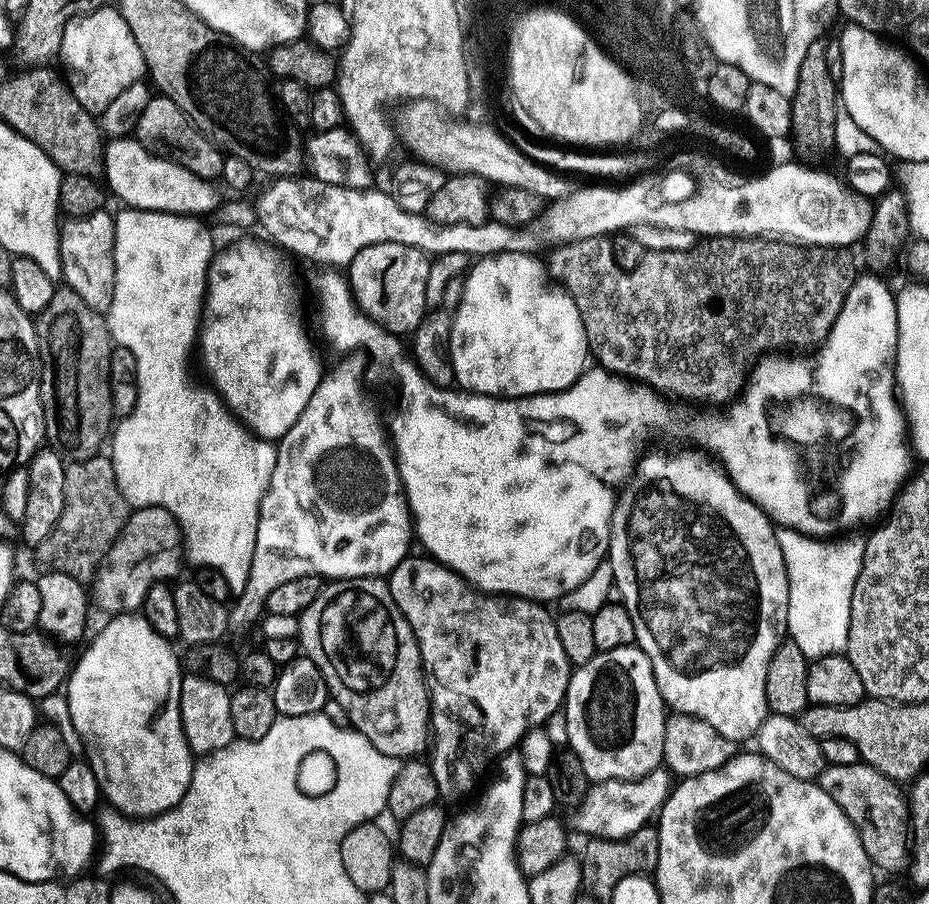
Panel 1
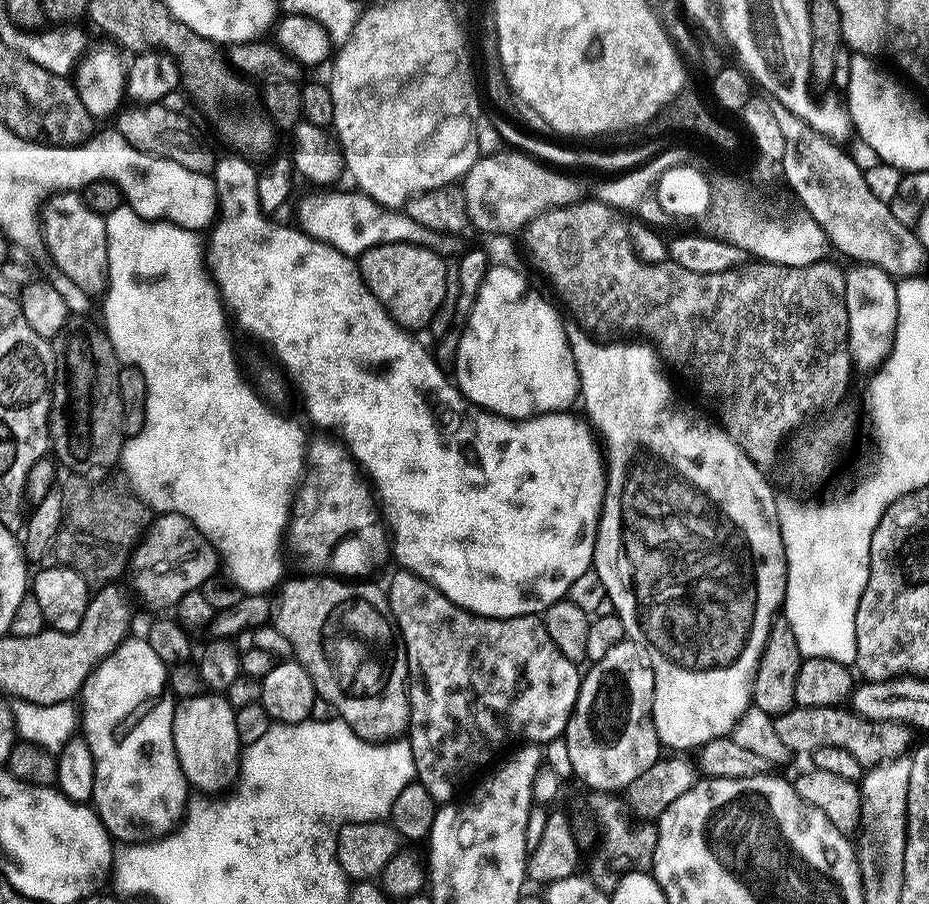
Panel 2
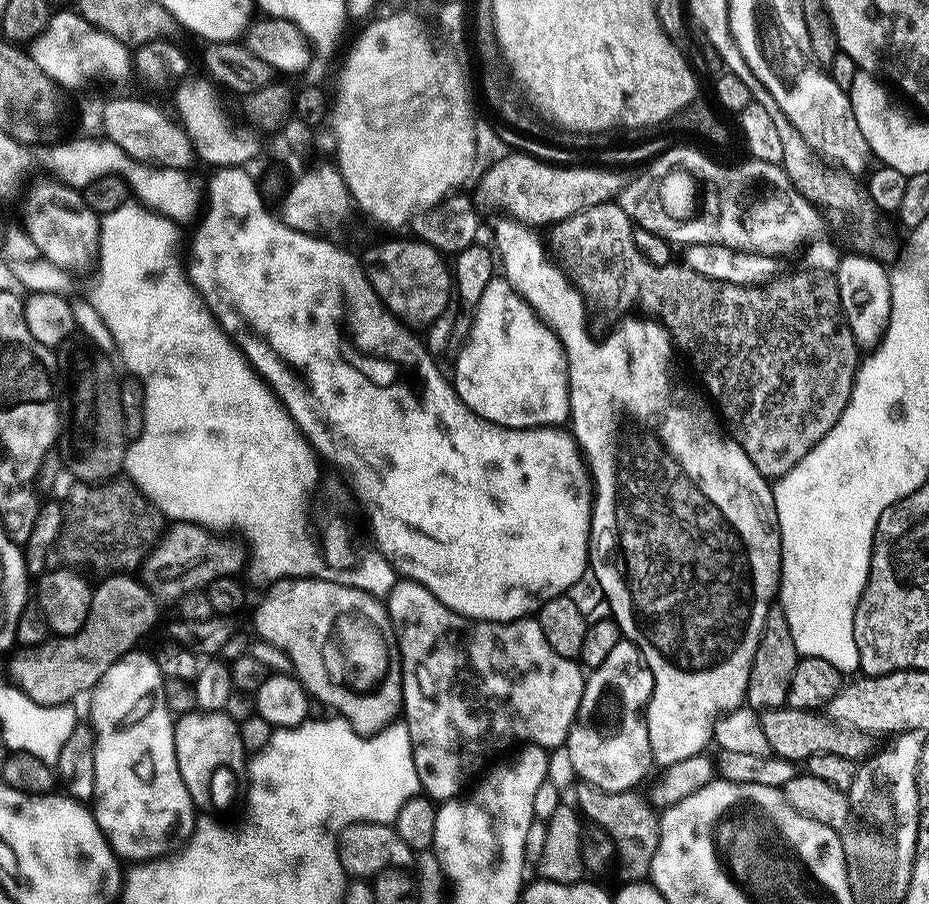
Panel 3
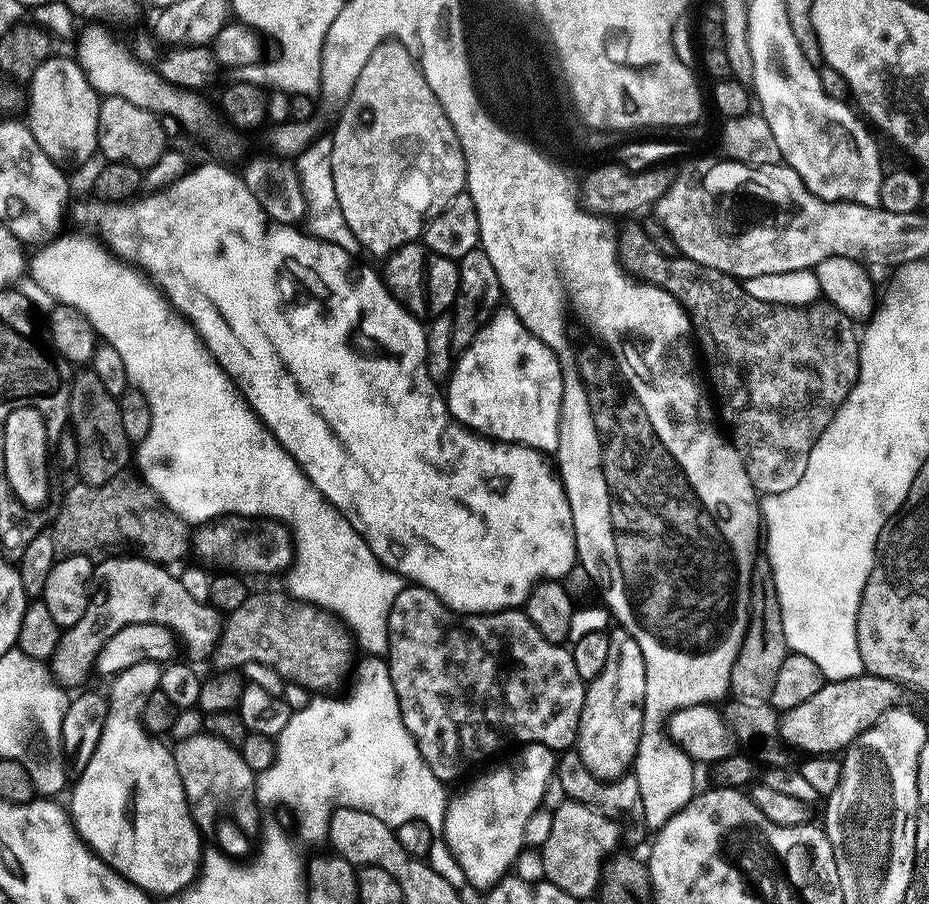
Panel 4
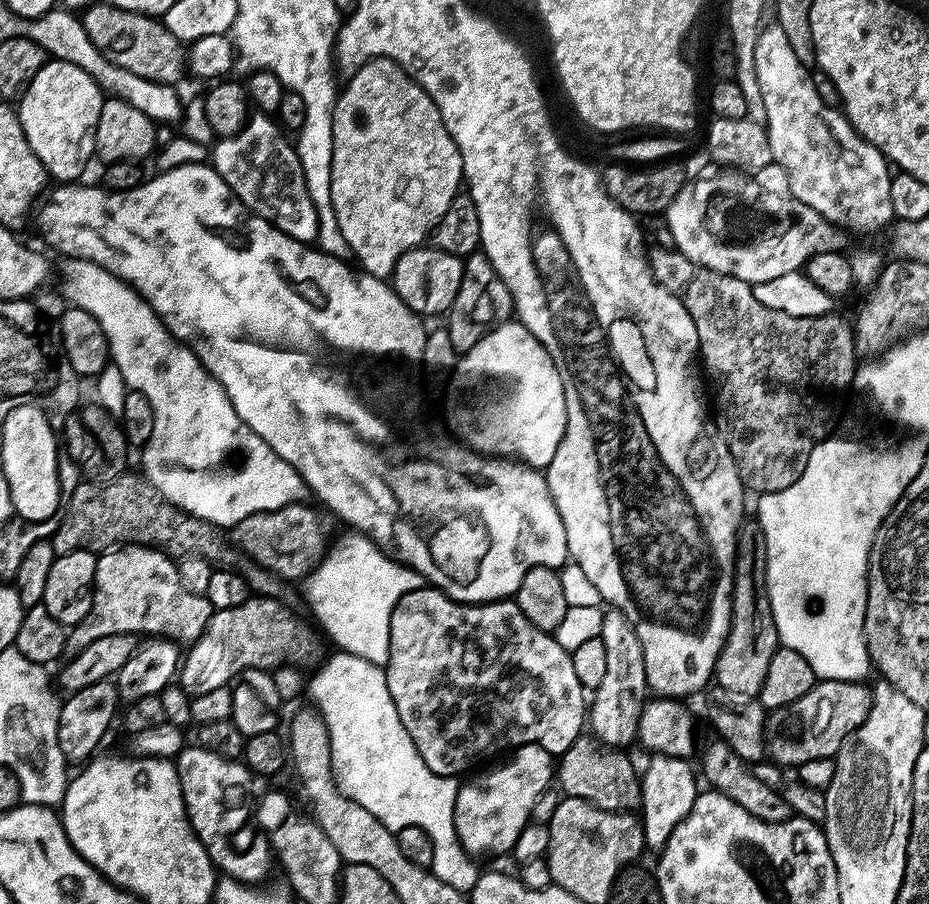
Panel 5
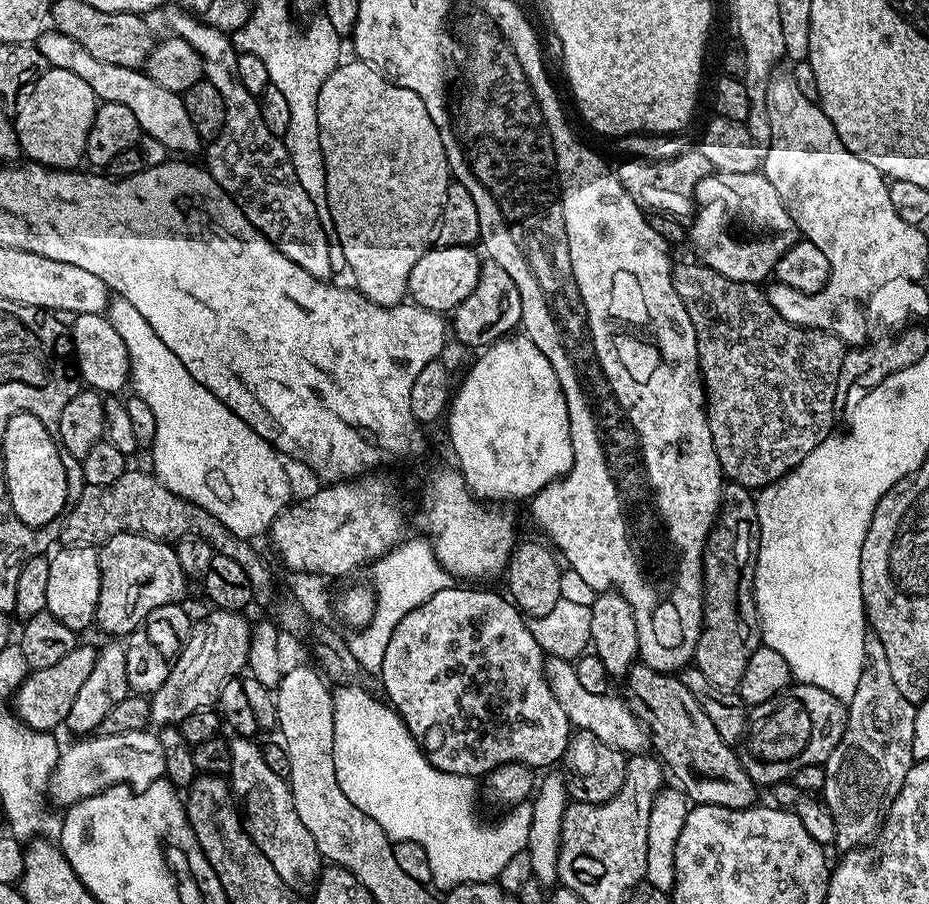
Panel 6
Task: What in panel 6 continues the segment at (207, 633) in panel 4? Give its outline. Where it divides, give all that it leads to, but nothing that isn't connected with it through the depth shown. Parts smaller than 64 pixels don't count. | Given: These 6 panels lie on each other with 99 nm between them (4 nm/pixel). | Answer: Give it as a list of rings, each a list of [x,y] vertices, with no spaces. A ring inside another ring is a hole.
[[[123,532],[114,534],[114,538],[99,545],[98,555],[100,558],[100,593],[94,624],[97,629],[100,627],[102,631],[109,632],[112,635],[109,637],[127,637],[147,620],[151,612],[158,610],[158,606],[175,604],[181,599],[186,575],[182,566],[179,565],[178,554],[171,543],[155,540],[137,532]]]

